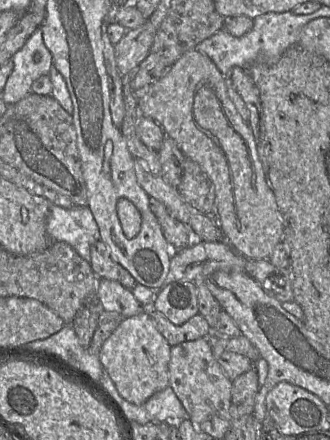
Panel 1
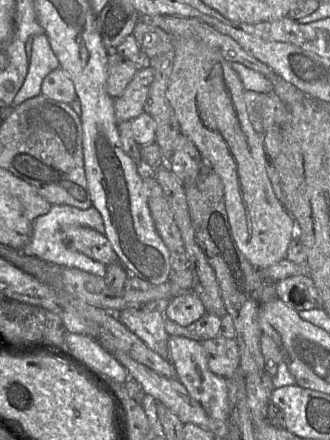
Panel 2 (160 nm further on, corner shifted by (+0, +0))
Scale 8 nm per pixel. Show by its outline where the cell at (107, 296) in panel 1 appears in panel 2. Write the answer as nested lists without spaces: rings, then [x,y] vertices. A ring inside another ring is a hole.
[[[127,308],[116,315],[123,325],[140,338],[152,351],[165,360],[170,359],[169,335],[165,329],[165,313]]]

